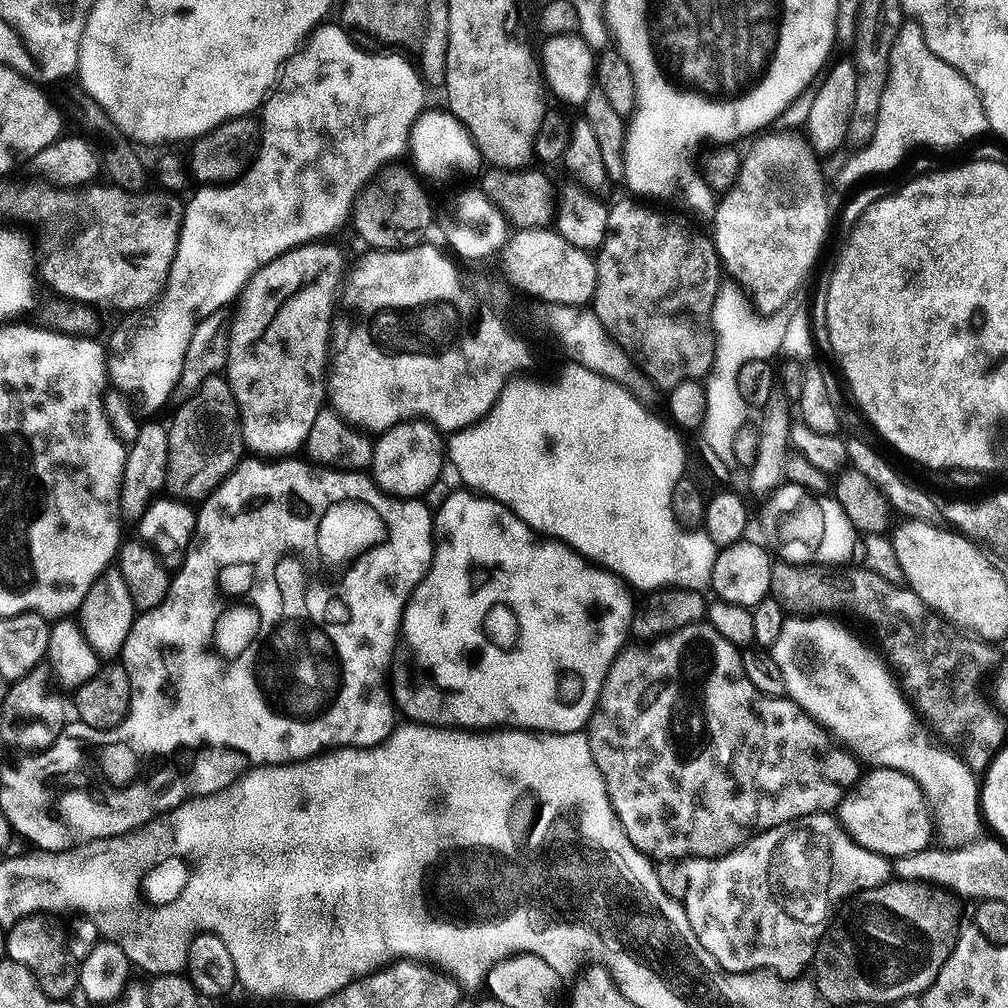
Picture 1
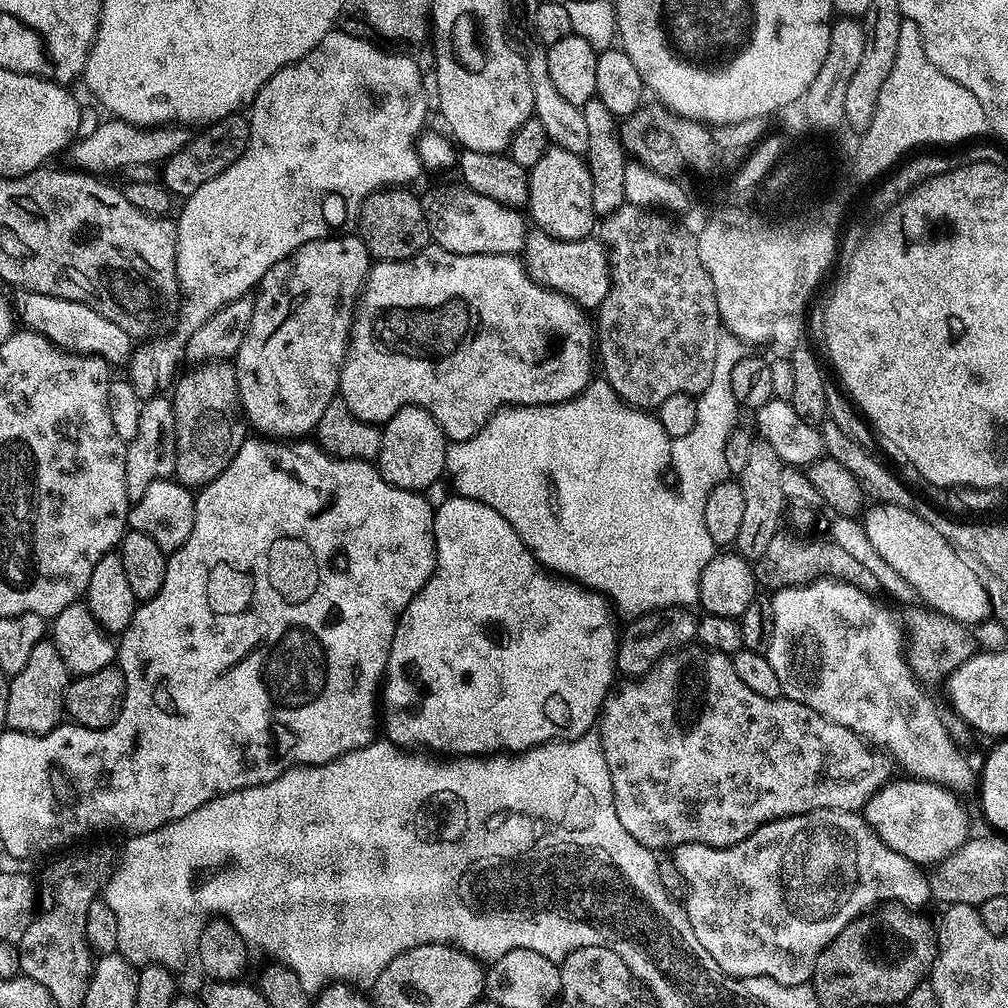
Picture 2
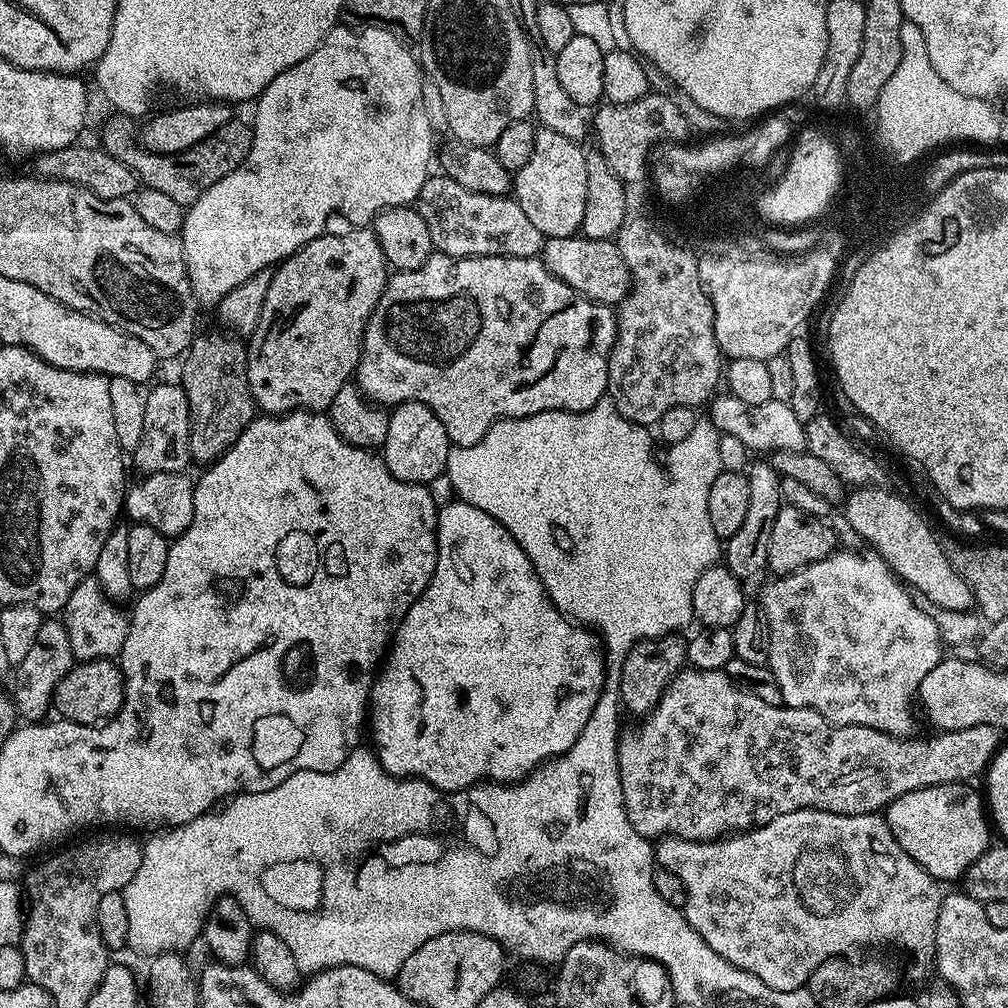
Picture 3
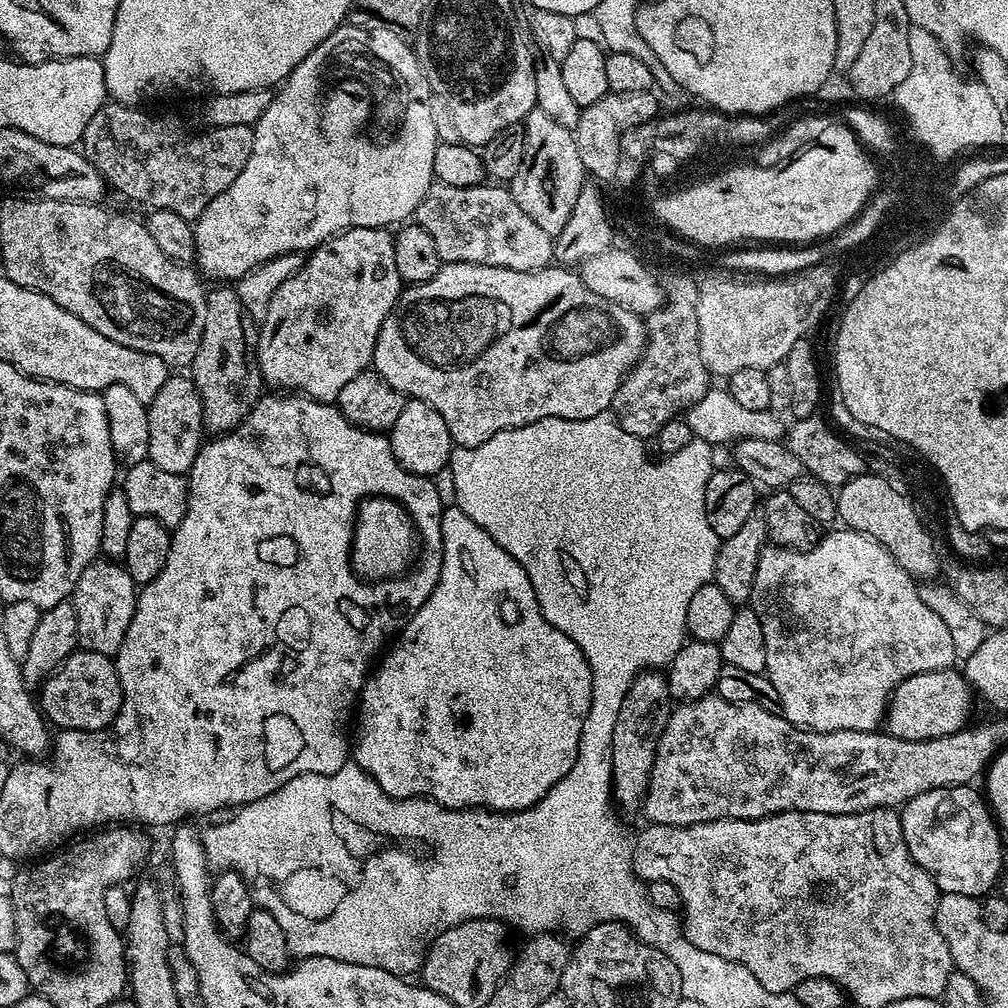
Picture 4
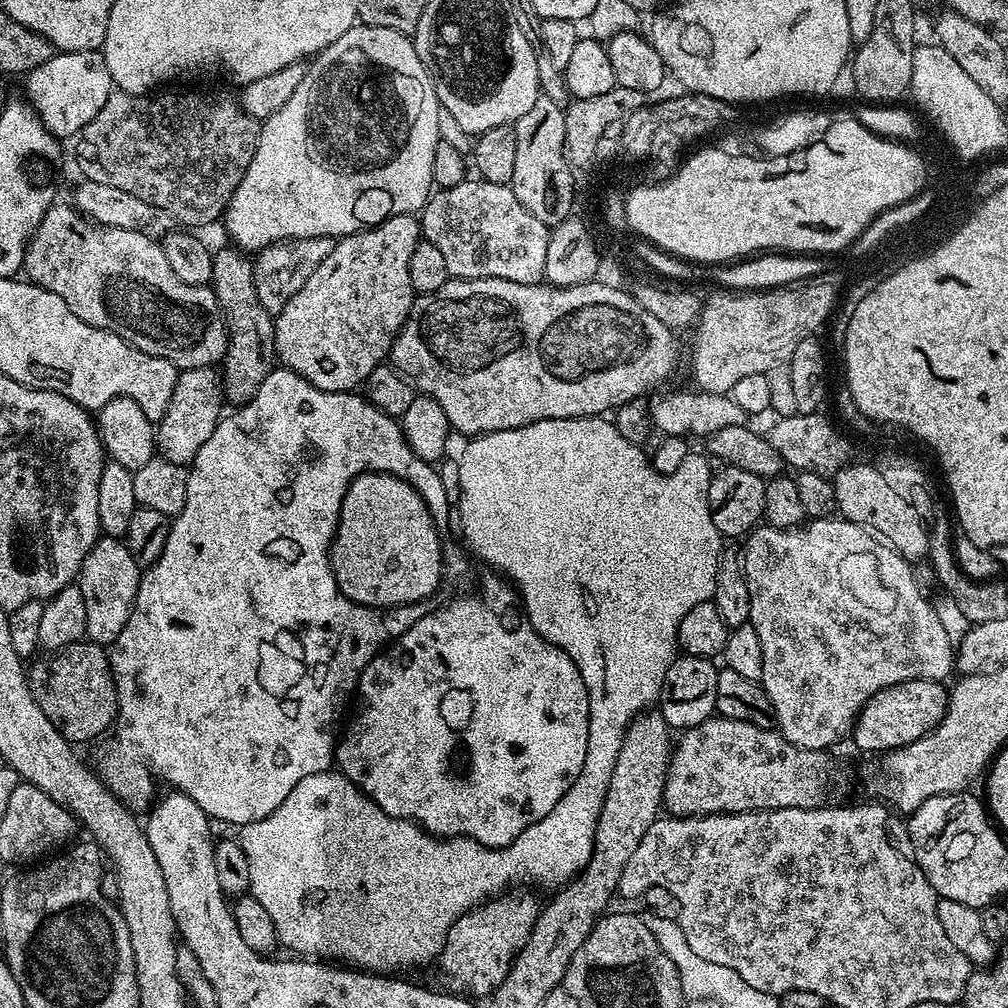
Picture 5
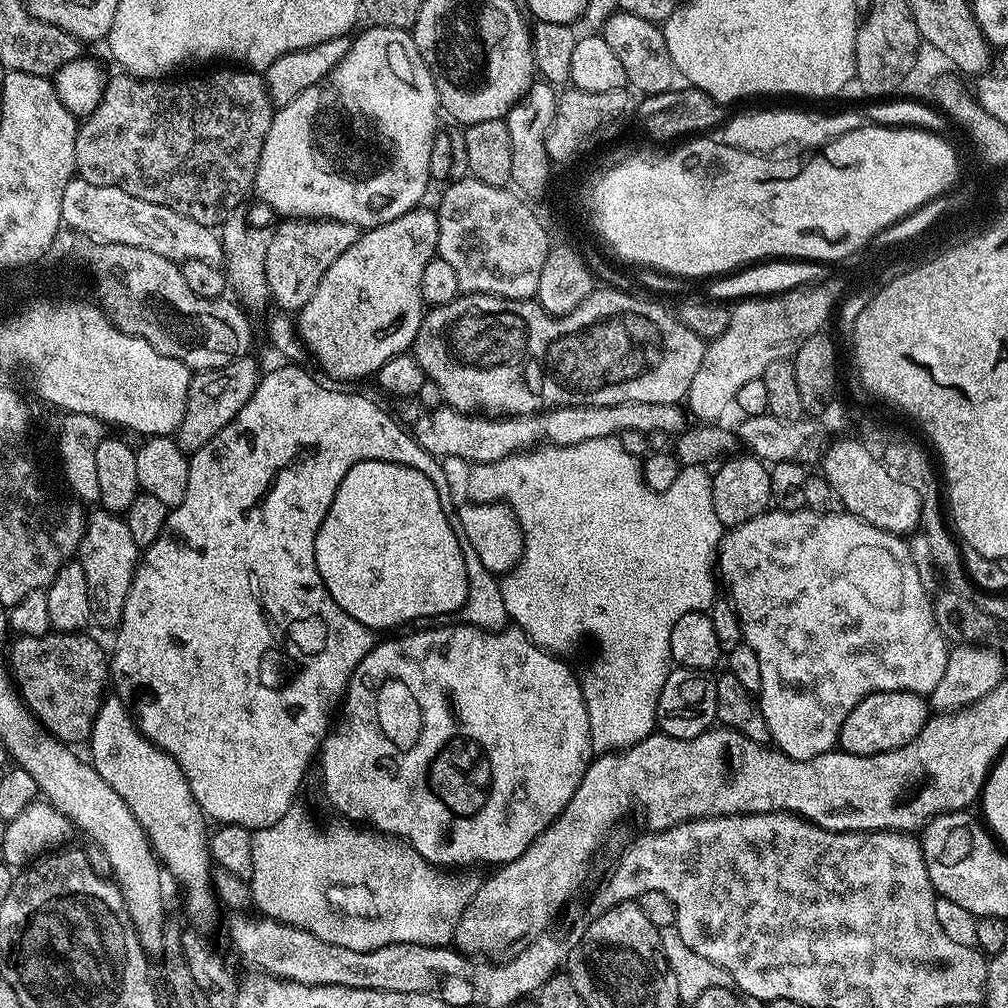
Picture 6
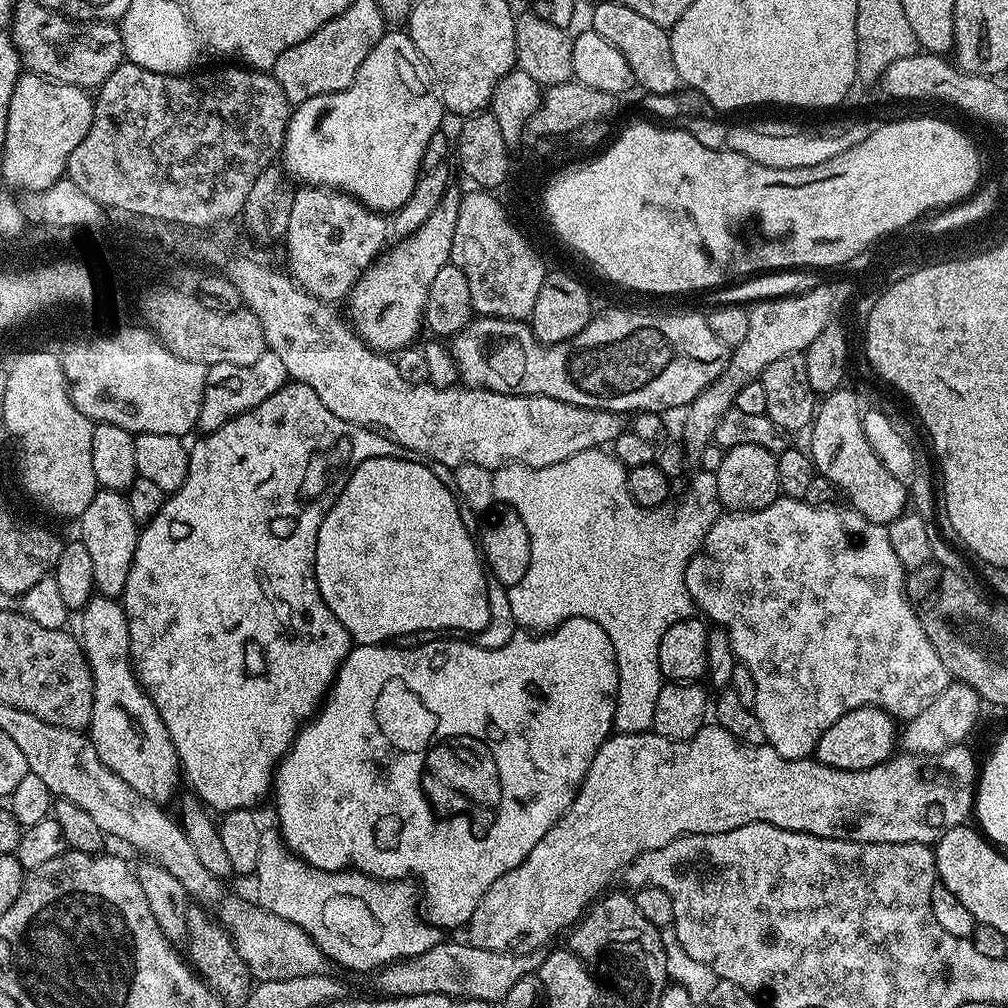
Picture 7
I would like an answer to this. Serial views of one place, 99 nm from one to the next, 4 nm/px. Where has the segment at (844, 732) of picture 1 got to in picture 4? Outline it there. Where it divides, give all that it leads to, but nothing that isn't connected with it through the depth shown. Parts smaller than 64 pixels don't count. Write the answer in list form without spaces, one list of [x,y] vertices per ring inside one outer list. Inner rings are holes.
[[[843,530],[832,532],[823,537],[819,544],[807,550],[789,550],[779,546],[765,546],[760,551],[758,570],[754,578],[754,590],[750,606],[758,614],[762,622],[762,630],[766,634],[766,675],[774,682],[774,690],[778,690],[780,712],[792,724],[800,728],[811,728],[813,732],[837,732],[838,730],[854,730],[855,732],[874,732],[885,723],[888,701],[892,692],[906,678],[923,672],[936,672],[940,668],[952,668],[957,659],[954,642],[950,633],[938,614],[926,606],[921,596],[917,581],[908,575],[898,562],[876,540],[862,532]]]

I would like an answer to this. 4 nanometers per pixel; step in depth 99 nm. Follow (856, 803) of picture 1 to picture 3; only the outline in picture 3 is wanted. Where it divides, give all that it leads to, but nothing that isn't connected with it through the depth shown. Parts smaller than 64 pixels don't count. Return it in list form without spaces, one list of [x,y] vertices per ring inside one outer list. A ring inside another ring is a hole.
[[[961,782],[914,790],[899,796],[886,809],[886,819],[898,846],[902,846],[902,850],[906,850],[906,854],[910,854],[910,858],[914,858],[914,862],[918,862],[918,866],[925,868],[932,875],[932,879],[937,882],[959,881],[967,872],[968,867],[990,847],[990,841],[988,841],[990,820],[986,815],[985,801],[981,793],[979,796],[974,789],[968,787],[972,786]]]

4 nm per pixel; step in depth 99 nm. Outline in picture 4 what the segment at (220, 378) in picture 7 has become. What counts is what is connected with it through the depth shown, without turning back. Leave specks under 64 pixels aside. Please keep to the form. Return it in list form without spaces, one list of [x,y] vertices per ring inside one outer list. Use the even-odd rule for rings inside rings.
[[[169,375],[168,381],[154,394],[148,405],[150,422],[150,446],[147,459],[154,462],[161,470],[170,470],[170,474],[184,474],[196,461],[202,447],[200,432],[205,431],[204,415],[200,395],[187,375]]]

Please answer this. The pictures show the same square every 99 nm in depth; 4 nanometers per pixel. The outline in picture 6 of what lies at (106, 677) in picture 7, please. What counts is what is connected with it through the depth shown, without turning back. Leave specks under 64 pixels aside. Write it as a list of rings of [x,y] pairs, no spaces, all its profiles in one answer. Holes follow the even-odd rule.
[[[116,694],[105,695],[104,702],[100,705],[98,714],[94,718],[90,737],[91,744],[90,763],[92,768],[98,770],[98,774],[102,774],[102,778],[106,778],[106,782],[110,782],[110,786],[114,786],[114,790],[123,798],[126,806],[130,806],[134,818],[138,818],[138,822],[148,833],[152,848],[162,861],[163,867],[169,873],[172,871],[180,879],[180,884],[184,887],[184,904],[188,907],[188,916],[197,924],[193,925],[197,929],[204,930],[207,924],[215,922],[215,910],[216,906],[218,907],[212,883],[214,861],[210,847],[210,824],[204,811],[198,806],[198,802],[190,790],[190,782],[186,782],[178,762],[174,762],[174,758],[170,754],[166,754],[158,745],[150,743],[140,733],[131,712]]]

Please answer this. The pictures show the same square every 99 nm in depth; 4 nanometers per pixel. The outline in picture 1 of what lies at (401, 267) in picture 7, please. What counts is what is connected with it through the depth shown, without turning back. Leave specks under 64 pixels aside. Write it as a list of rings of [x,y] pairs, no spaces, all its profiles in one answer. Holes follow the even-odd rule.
[[[309,242],[306,244],[301,244],[298,248],[292,248],[288,252],[283,252],[280,256],[275,256],[270,262],[266,262],[266,266],[262,266],[258,271],[253,274],[249,280],[246,282],[246,286],[240,291],[238,299],[235,301],[234,309],[236,308],[236,313],[233,314],[232,320],[230,316],[230,327],[227,329],[228,334],[228,363],[226,365],[226,379],[230,390],[234,394],[236,399],[236,405],[240,411],[240,433],[244,439],[245,449],[249,453],[255,454],[260,458],[284,458],[289,454],[296,454],[301,451],[306,442],[306,434],[310,432],[310,425],[314,423],[314,418],[318,418],[321,408],[325,407],[326,404],[326,369],[330,363],[330,347],[328,348],[328,335],[332,332],[332,307],[338,304],[338,293],[342,288],[342,281],[346,275],[346,263],[344,264],[344,256],[339,252],[338,249],[328,245],[328,242]]]

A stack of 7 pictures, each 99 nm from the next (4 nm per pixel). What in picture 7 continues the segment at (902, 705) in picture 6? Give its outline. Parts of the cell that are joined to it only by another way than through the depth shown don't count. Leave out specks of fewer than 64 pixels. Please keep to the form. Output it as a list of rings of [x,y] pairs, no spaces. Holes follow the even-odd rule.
[[[862,706],[842,714],[842,718],[818,738],[814,756],[820,763],[838,770],[866,770],[891,760],[897,748],[898,724],[892,713],[884,708]]]

